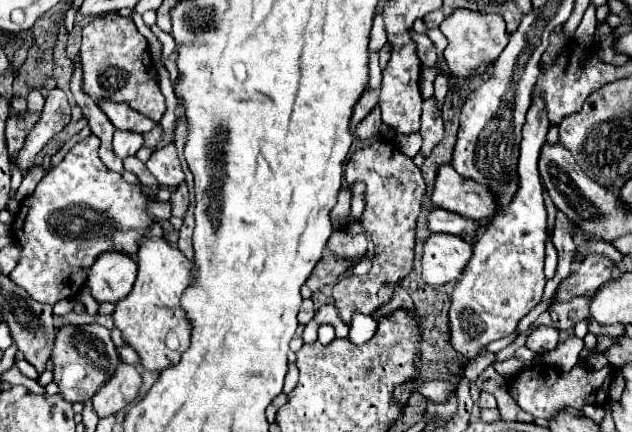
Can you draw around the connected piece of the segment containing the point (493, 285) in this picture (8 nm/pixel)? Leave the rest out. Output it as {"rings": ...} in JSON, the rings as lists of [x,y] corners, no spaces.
{"rings":[[[536,99],[526,115],[520,143],[518,175],[520,187],[512,197],[512,203],[488,223],[480,233],[474,255],[466,263],[462,277],[456,281],[450,295],[448,325],[450,343],[468,361],[474,361],[478,353],[492,341],[510,335],[518,321],[542,301],[546,285],[544,277],[544,247],[546,247],[546,207],[542,197],[542,185],[538,175],[538,155],[546,141],[548,117],[544,103]]]}

